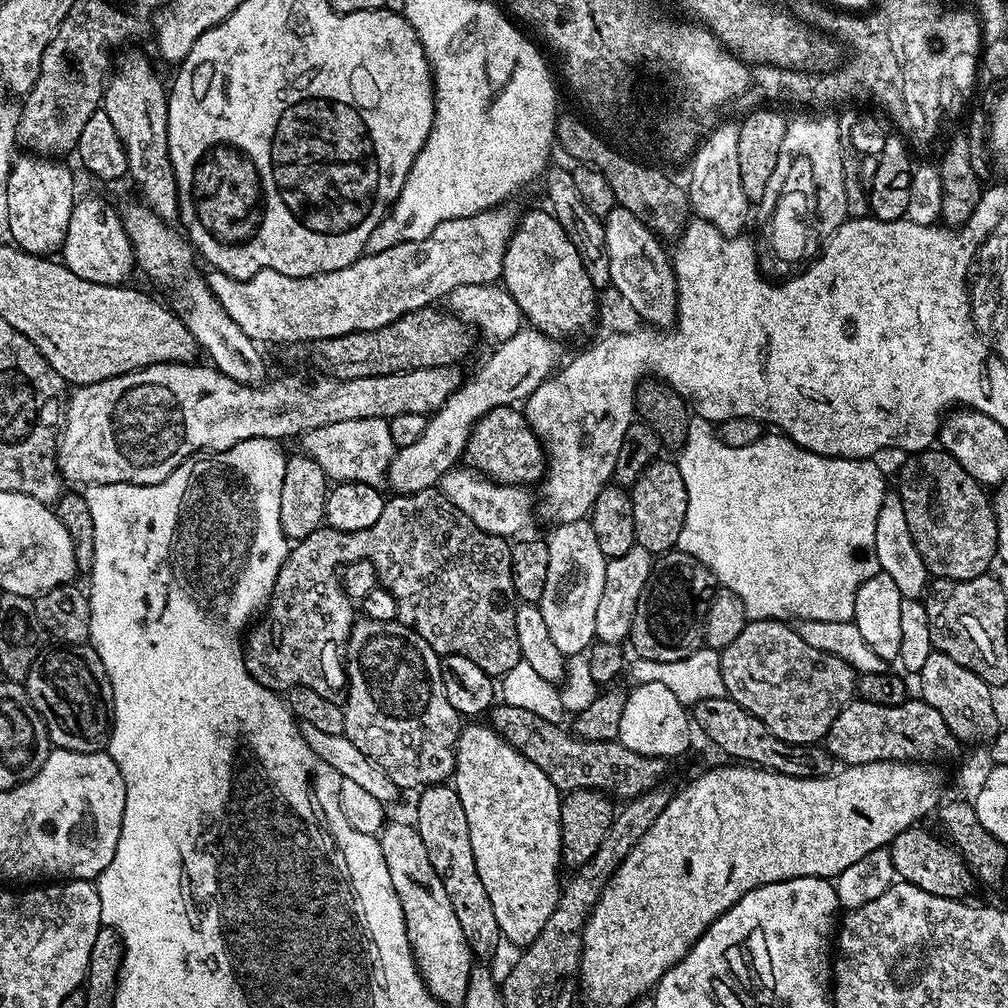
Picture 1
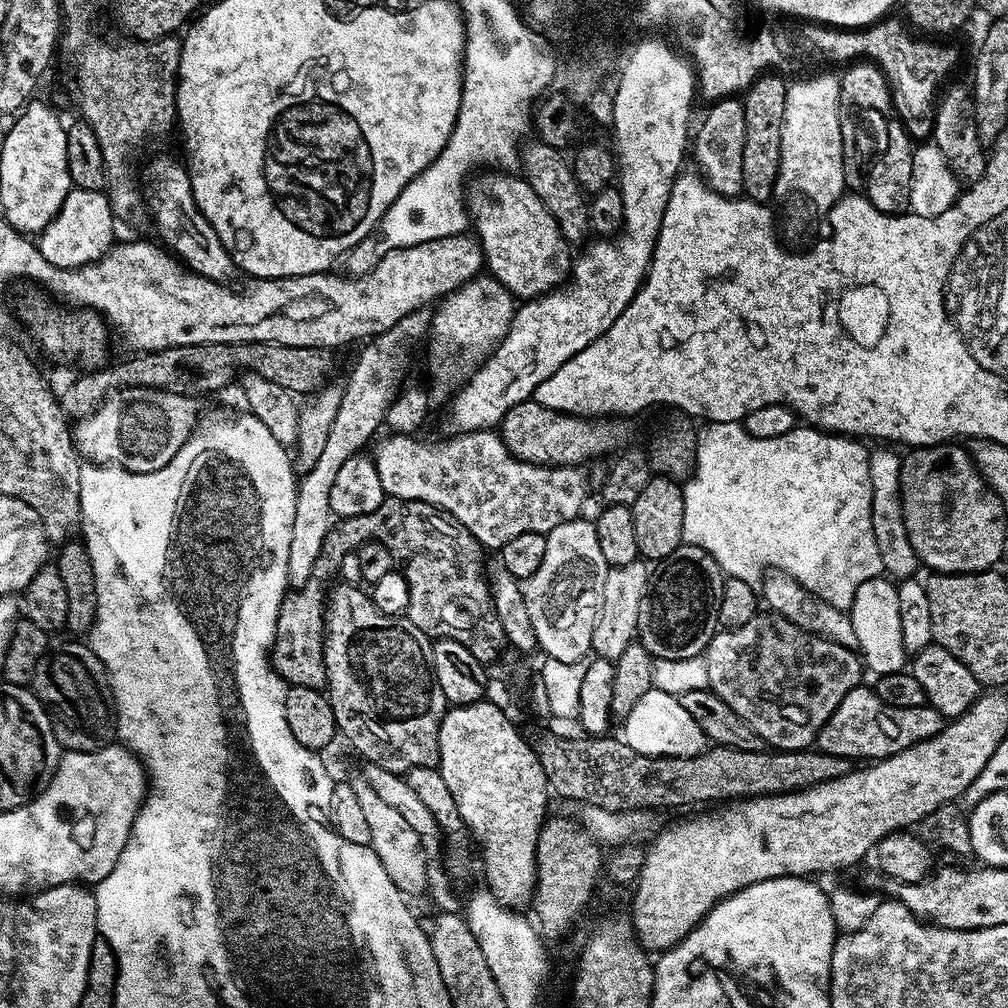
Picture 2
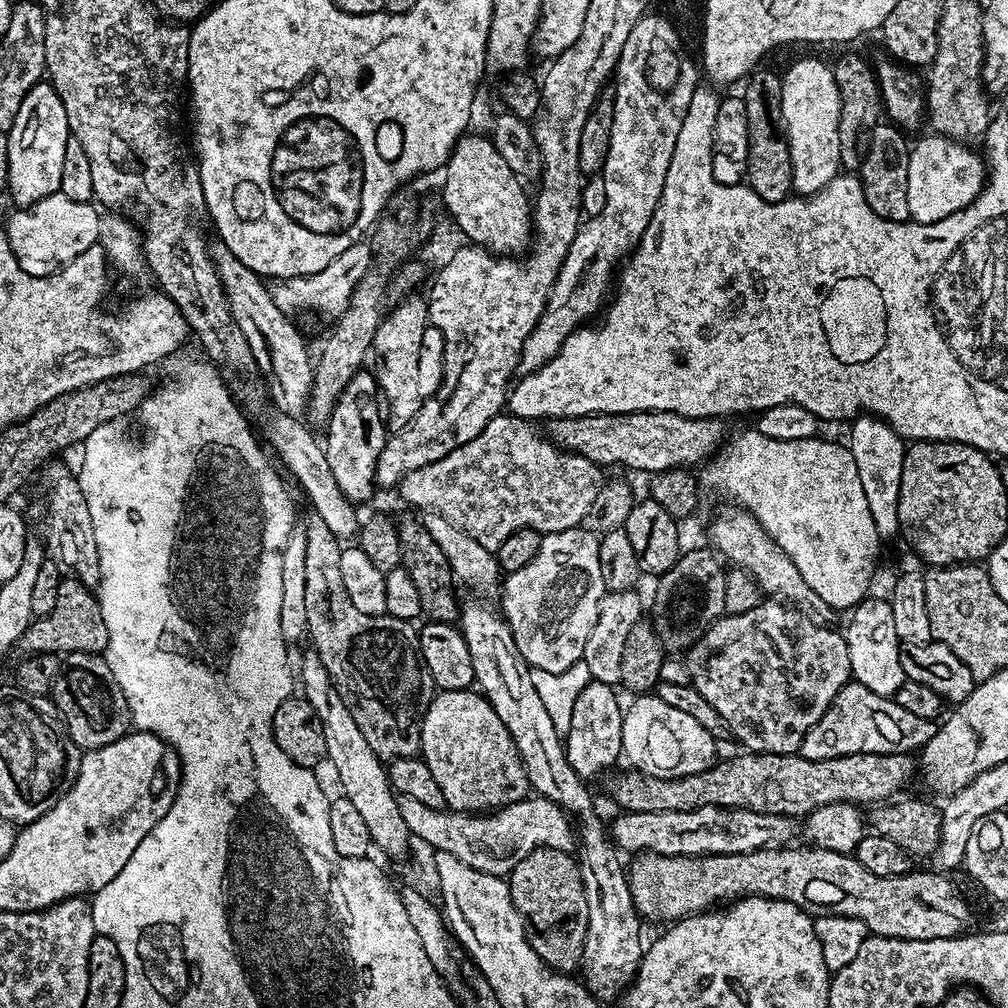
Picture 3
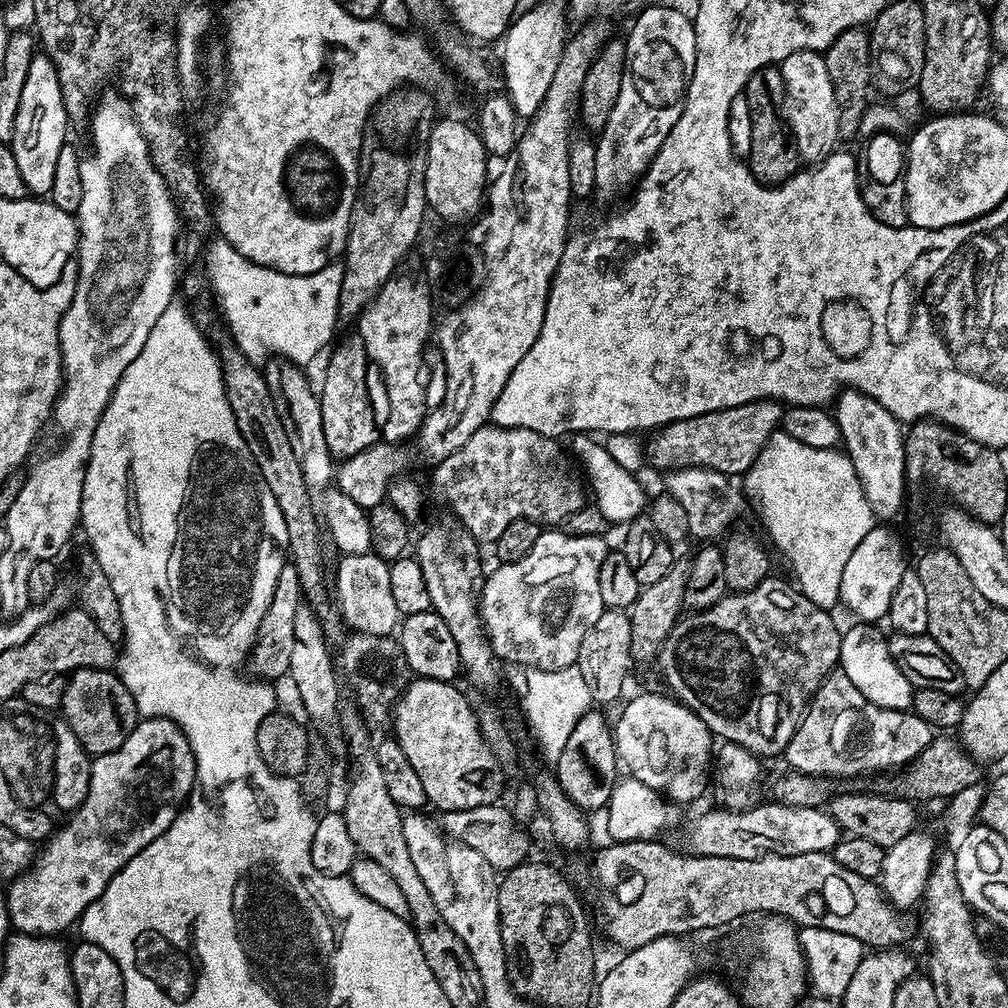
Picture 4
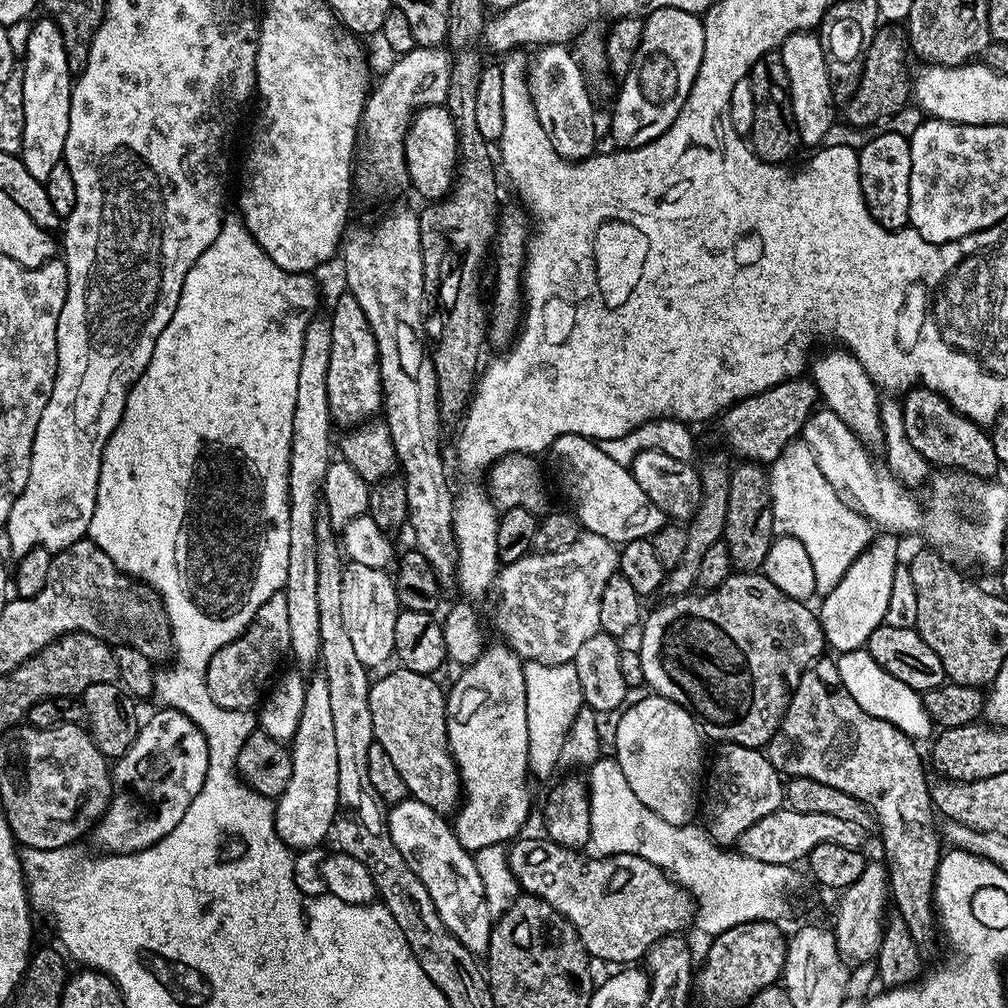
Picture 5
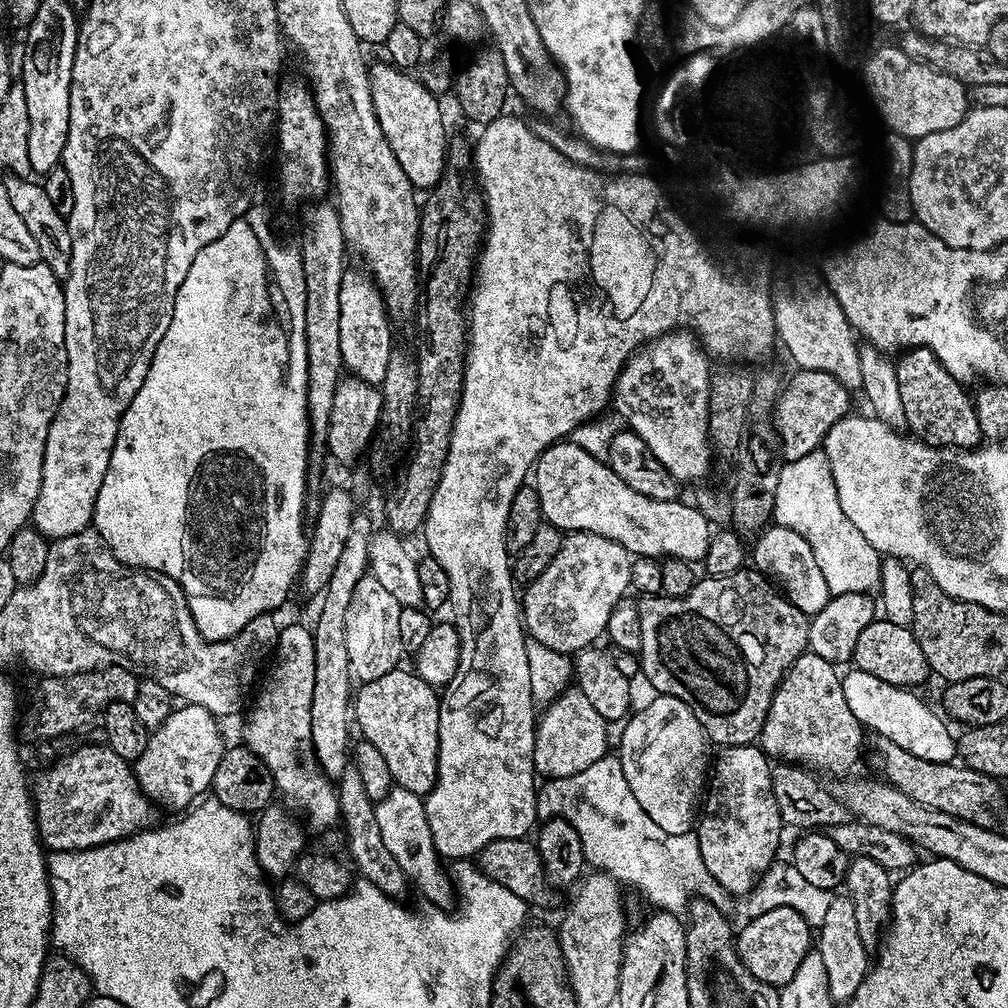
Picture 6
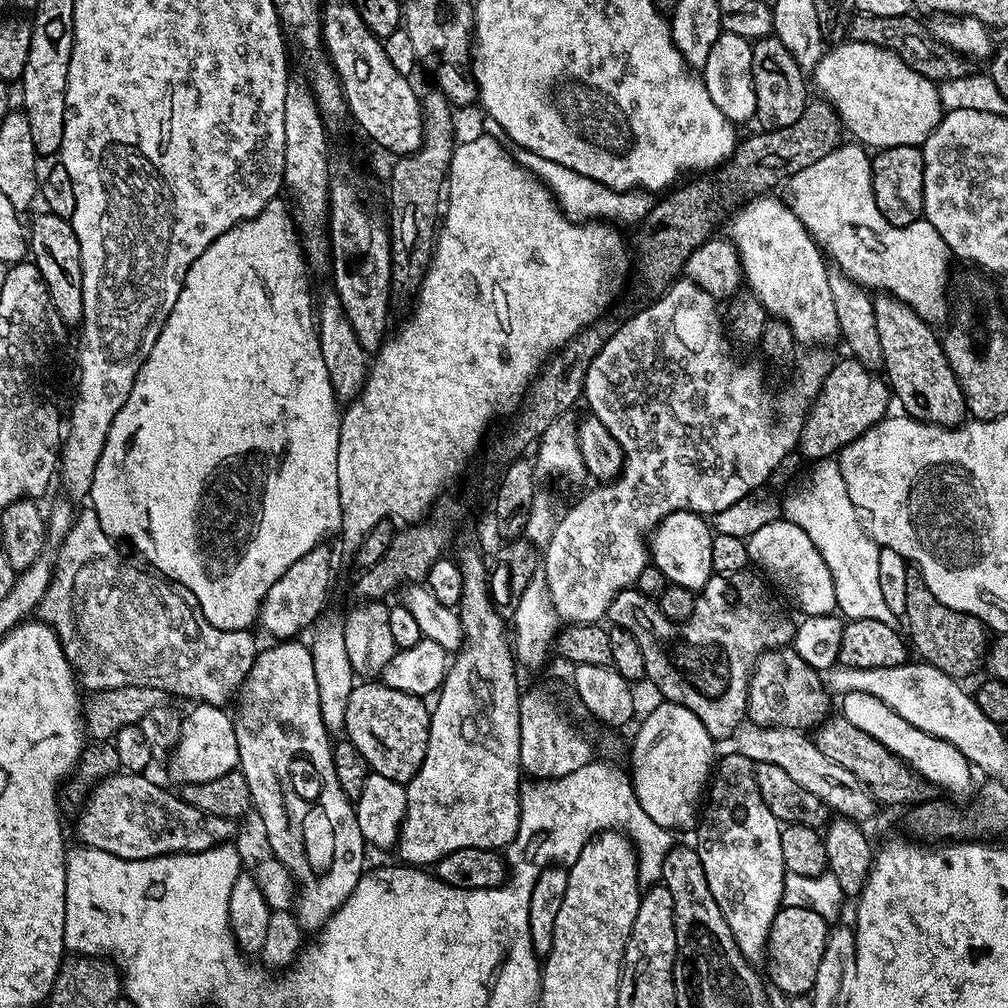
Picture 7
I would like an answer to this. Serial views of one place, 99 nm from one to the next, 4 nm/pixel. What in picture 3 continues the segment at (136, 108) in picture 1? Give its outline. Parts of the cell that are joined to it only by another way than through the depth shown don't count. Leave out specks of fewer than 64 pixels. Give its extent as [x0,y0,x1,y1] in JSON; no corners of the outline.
[210,243,314,417]

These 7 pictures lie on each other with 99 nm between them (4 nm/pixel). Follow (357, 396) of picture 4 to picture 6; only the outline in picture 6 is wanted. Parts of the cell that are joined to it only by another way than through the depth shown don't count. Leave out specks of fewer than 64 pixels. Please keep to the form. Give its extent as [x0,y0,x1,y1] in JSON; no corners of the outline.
[338,267,394,386]

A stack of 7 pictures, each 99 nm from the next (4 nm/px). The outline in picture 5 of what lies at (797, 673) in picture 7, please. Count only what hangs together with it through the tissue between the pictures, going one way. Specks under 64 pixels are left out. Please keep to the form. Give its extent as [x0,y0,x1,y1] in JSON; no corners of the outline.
[766,658,942,946]

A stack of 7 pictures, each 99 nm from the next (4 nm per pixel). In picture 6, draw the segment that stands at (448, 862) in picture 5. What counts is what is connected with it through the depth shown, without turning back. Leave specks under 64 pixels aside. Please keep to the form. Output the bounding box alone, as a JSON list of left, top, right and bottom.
[375,786,454,906]

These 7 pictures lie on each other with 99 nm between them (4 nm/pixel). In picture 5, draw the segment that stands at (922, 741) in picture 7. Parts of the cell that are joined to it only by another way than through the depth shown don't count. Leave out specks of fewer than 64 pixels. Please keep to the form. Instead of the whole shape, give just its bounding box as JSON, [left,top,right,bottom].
[835,650,934,742]

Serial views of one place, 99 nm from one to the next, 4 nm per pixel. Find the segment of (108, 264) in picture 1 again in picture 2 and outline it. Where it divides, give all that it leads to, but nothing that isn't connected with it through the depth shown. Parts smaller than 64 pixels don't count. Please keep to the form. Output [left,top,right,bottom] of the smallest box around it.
[38,187,118,268]

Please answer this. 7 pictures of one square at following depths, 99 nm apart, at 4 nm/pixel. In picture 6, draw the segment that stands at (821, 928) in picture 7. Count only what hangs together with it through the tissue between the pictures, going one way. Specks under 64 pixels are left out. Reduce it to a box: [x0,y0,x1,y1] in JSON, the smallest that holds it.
[735,906,814,986]

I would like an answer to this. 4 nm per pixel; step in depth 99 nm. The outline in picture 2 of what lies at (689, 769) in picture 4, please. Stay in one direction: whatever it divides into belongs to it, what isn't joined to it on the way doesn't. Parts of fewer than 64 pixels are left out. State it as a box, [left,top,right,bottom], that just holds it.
[622,687,710,758]

